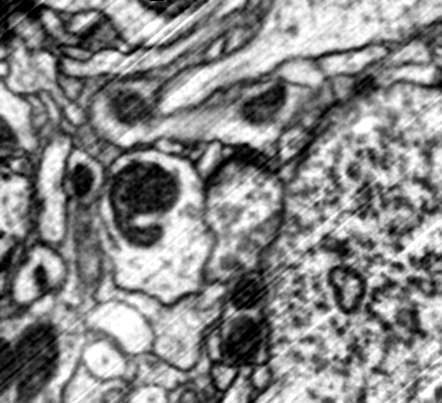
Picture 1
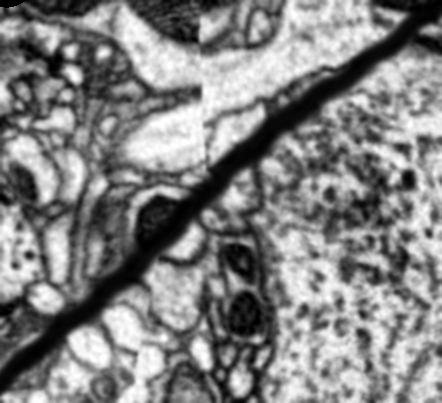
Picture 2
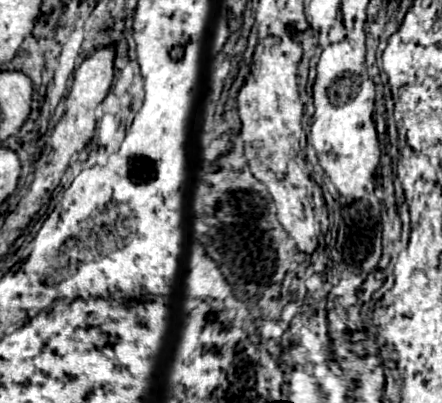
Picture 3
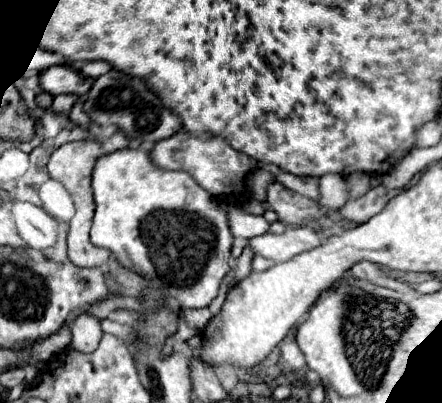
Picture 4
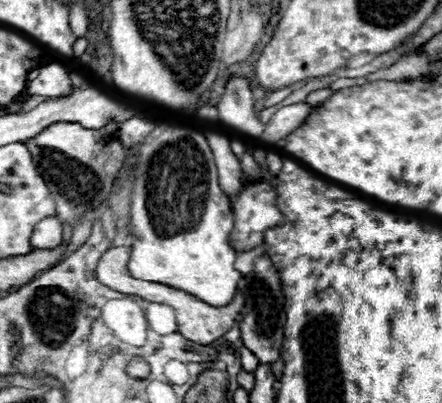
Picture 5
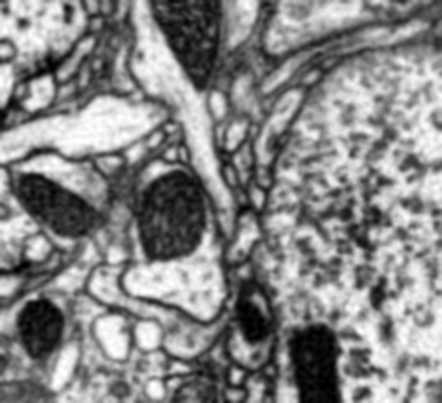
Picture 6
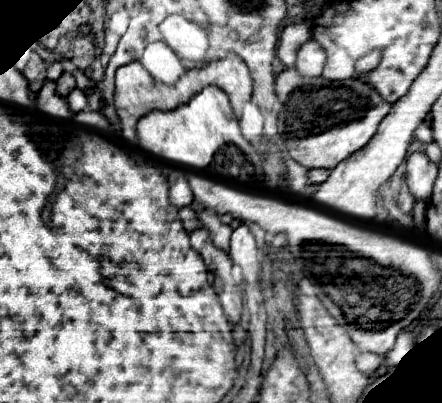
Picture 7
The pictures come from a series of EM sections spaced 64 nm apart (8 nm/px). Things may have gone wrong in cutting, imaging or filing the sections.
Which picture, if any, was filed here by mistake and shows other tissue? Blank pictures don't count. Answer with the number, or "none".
3

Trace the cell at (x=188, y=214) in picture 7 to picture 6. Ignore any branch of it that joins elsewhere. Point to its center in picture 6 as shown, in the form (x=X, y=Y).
(x=258, y=195)

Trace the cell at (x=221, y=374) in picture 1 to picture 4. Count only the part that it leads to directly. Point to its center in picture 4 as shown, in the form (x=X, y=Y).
(x=64, y=104)

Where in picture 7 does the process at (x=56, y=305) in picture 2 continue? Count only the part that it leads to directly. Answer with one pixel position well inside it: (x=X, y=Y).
(x=311, y=60)

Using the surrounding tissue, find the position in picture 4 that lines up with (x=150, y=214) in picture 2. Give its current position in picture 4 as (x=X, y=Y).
(x=184, y=284)

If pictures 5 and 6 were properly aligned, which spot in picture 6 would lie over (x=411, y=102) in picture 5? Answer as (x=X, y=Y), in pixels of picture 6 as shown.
(x=423, y=77)

